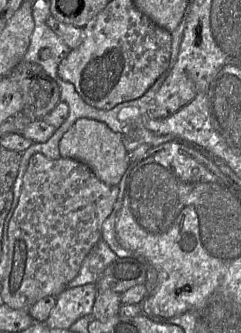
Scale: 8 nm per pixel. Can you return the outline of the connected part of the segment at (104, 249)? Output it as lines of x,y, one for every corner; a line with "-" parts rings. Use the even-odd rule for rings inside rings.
100,239
84,258
78,275
68,284
68,288
95,284
106,267
117,258
110,246

